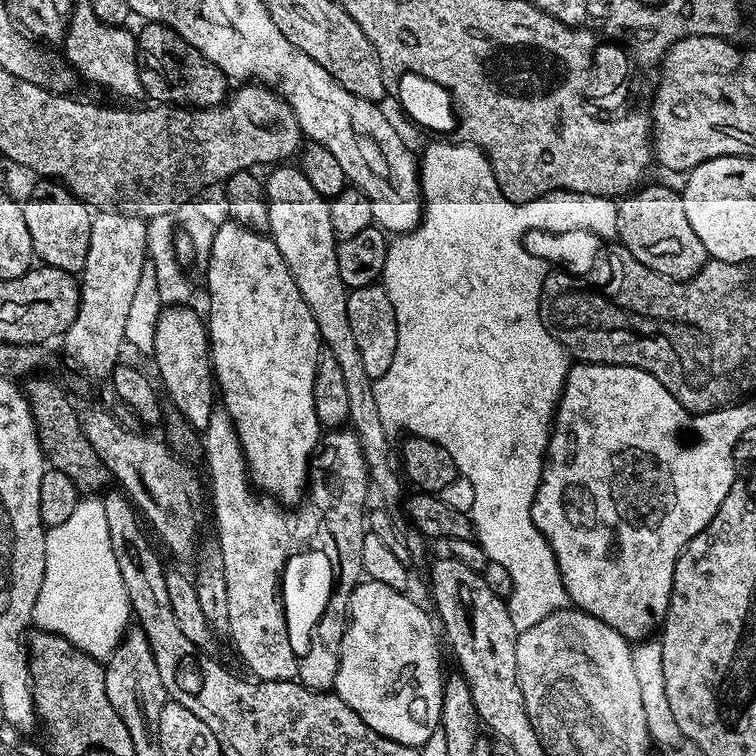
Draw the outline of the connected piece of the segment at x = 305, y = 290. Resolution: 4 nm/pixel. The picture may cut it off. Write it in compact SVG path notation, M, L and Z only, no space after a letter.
M276 166L271 169L272 172L266 176L266 183L264 184L264 195L266 197L266 209L268 208L268 228L272 241L278 246L278 250L282 254L282 258L286 262L286 266L290 270L290 274L294 278L294 282L298 286L298 290L302 294L302 298L306 298L306 306L310 306L310 314L314 314L314 322L318 322L318 330L320 331L320 339L325 345L336 346L332 344L346 344L346 346L354 345L354 334L350 330L350 318L346 314L346 302L348 301L349 289L342 282L342 274L338 274L338 254L336 253L336 245L338 237L334 226L330 222L330 210L328 209L329 201L318 194L318 190L314 190L314 186L310 186L310 182L306 178L306 174L300 171L296 166Z

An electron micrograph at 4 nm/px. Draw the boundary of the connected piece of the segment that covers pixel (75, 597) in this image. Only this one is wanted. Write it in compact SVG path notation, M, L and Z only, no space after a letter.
M82 498L70 518L47 529L44 537L46 574L42 578L42 590L38 590L38 602L34 602L32 624L74 642L74 646L95 660L107 661L124 639L134 613L122 582L122 570L110 546L103 499Z

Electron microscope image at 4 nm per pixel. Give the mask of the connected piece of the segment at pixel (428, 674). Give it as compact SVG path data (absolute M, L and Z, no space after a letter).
M365 579L357 584L352 592L352 597L348 603L348 625L340 643L340 661L338 662L338 674L336 675L336 683L334 685L336 695L342 698L342 702L346 702L346 706L350 710L354 710L360 715L362 722L366 722L366 726L378 730L378 734L382 734L394 742L409 744L411 748L420 748L430 738L430 734L434 734L434 730L440 727L445 673L443 671L440 672L440 648L436 645L436 632L438 636L438 628L434 620L433 624L431 618L408 597L408 594L394 590L390 586L382 586L382 582Z

